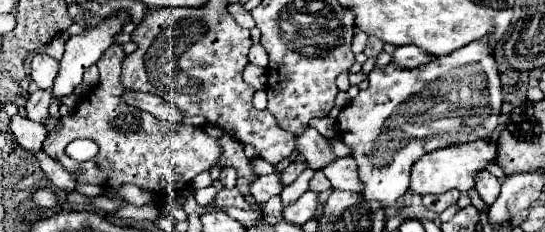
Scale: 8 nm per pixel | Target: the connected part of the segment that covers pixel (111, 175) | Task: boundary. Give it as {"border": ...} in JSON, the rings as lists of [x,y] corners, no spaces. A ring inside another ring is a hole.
{"border":[[[112,44],[102,54],[96,64],[100,70],[98,86],[76,104],[70,116],[62,118],[62,130],[48,134],[42,150],[50,158],[58,160],[68,172],[76,174],[78,184],[108,184],[108,188],[134,184],[148,192],[162,192],[172,186],[188,186],[196,174],[216,166],[224,150],[218,140],[208,136],[198,126],[162,122],[140,108],[124,104],[124,86],[118,80],[124,56],[126,54],[120,44]],[[76,138],[94,140],[100,146],[100,152],[90,162],[72,160],[64,148]]]}

